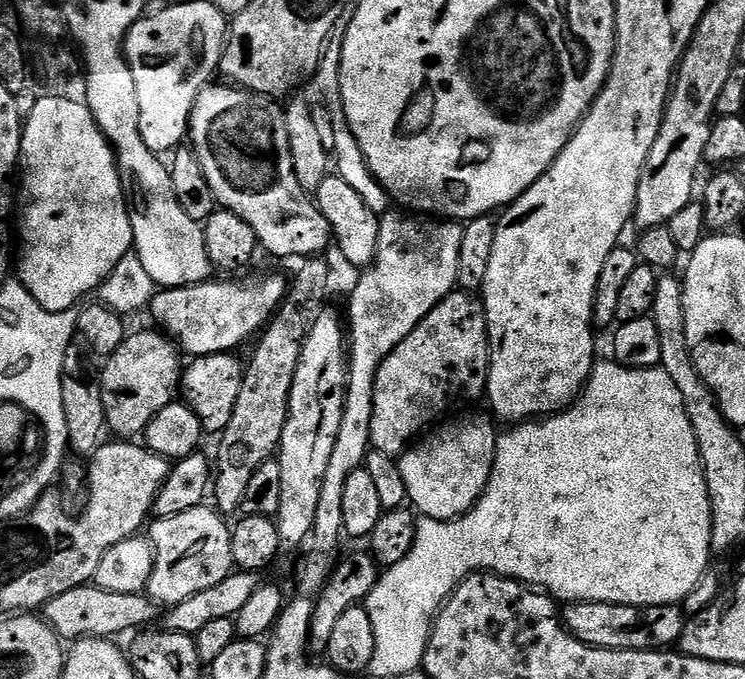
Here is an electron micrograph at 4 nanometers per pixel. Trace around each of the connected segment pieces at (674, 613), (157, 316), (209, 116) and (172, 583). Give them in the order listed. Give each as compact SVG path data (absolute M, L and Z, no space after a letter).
M573 600L563 605L562 619L569 634L583 644L619 652L655 652L679 645L686 613L683 607L674 604L639 608L610 602Z
M256 276L245 284L231 284L231 279L209 278L202 284L191 284L185 288L166 288L155 293L150 305L155 327L167 334L178 345L181 353L189 357L209 356L219 352L232 352L239 344L255 337L281 308L289 291L289 281L280 276Z
M209 86L200 92L200 96L196 100L196 105L192 111L192 119L190 121L190 147L196 153L198 162L202 166L202 174L206 178L206 182L212 191L212 197L215 198L217 205L221 209L238 214L238 218L242 218L254 230L259 247L264 248L268 252L273 252L276 256L300 256L299 258L319 257L320 252L327 244L333 243L334 237L332 227L326 222L326 218L321 214L319 208L316 207L313 197L304 191L304 188L298 182L296 171L292 165L292 151L290 150L290 134L286 130L286 118L284 117L285 109L275 108L273 101L266 96L259 96L257 92L250 92L247 88L238 88L235 86L224 86L228 88L215 88Z
M215 507L191 508L182 514L174 514L174 518L153 519L151 524L147 529L146 536L152 541L156 557L146 592L157 604L171 606L178 602L186 602L186 598L194 598L194 594L202 594L202 590L210 590L210 586L218 586L218 582L222 582L222 578L226 578L234 571L232 530L229 521Z

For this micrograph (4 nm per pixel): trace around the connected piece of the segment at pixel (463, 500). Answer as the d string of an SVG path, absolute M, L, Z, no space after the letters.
M472 412L469 416L460 416L449 424L443 424L417 439L399 457L398 463L402 470L402 482L406 482L408 500L421 517L456 520L470 511L484 493L494 466L498 428L495 428L497 425L491 415L483 416L480 412Z

